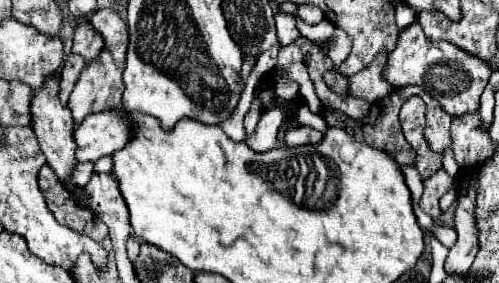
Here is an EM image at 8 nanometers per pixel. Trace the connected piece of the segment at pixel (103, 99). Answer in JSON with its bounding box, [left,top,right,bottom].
[70,48,122,124]

